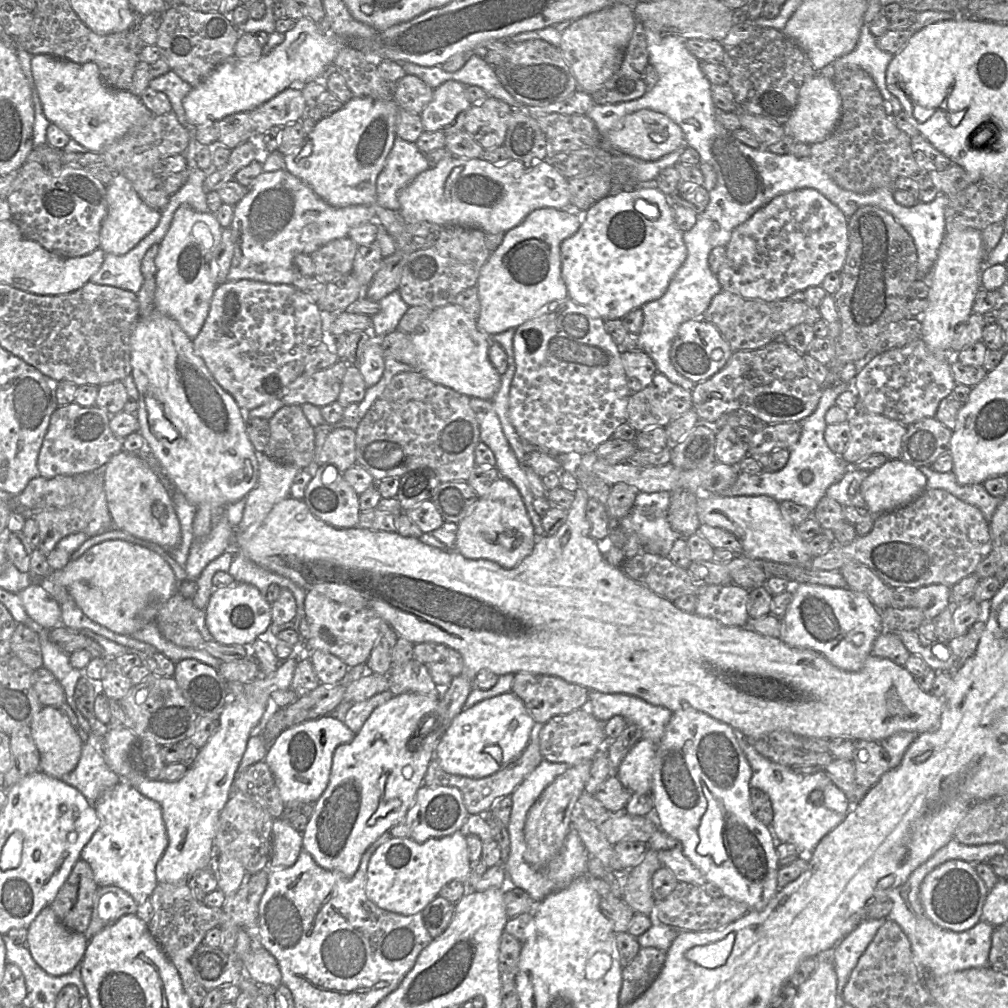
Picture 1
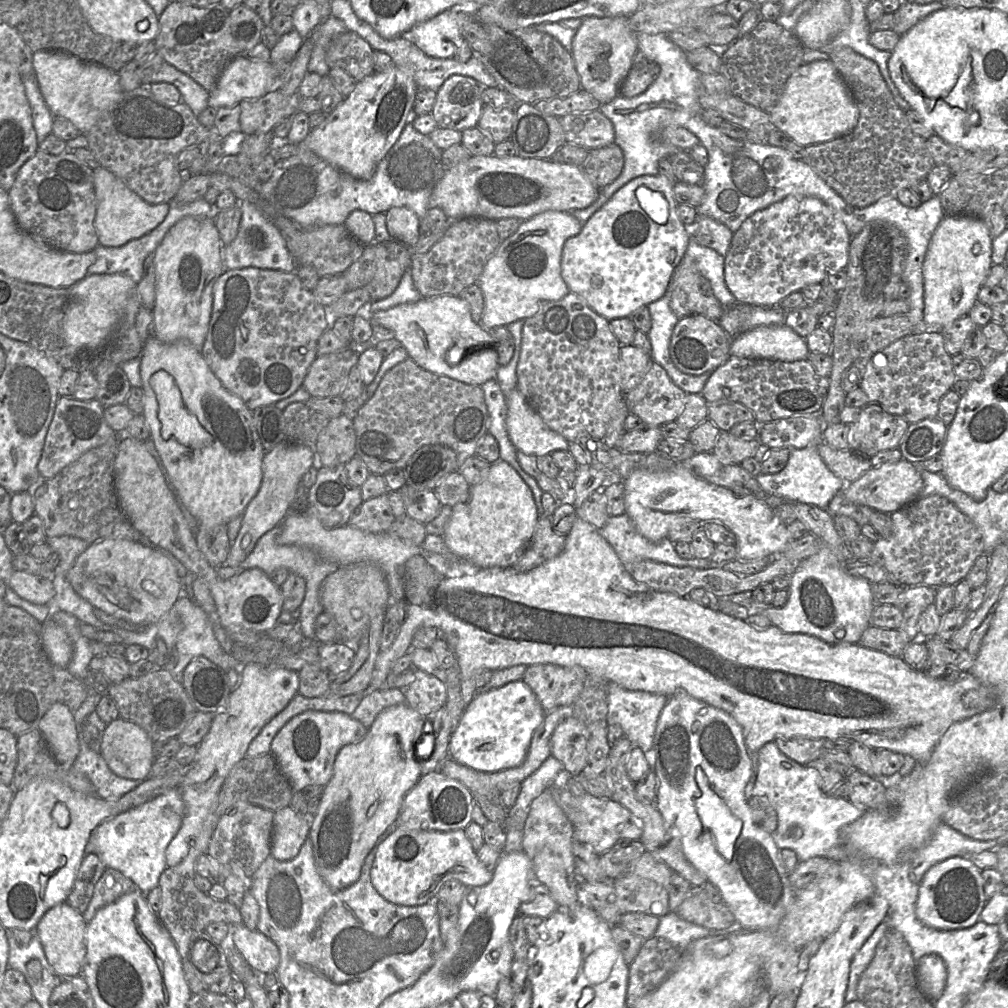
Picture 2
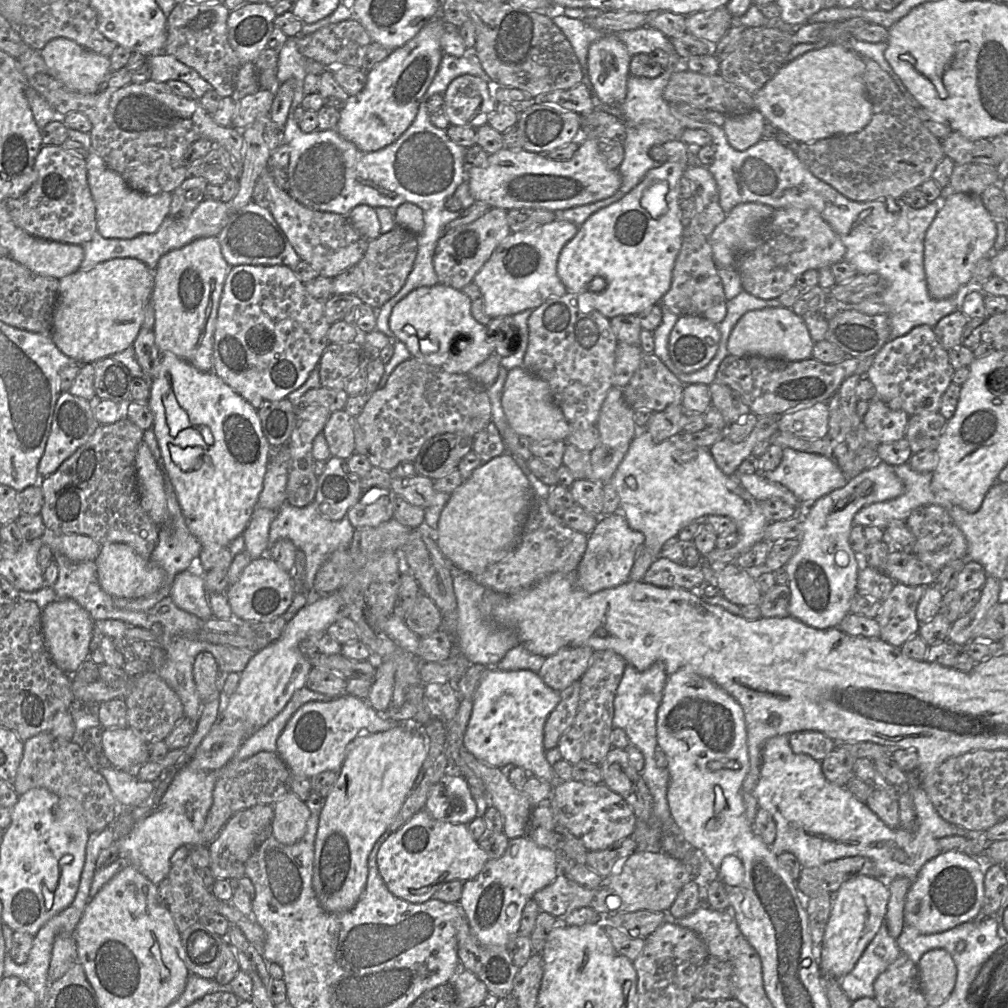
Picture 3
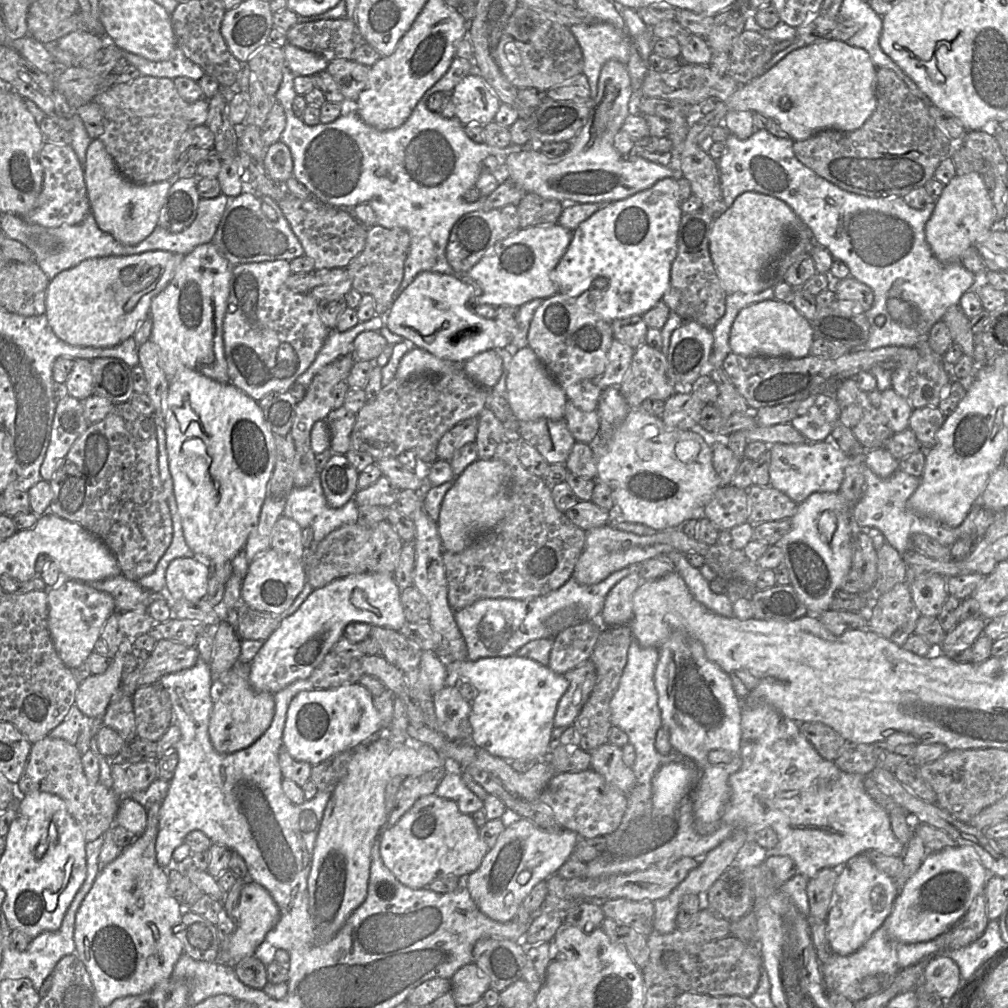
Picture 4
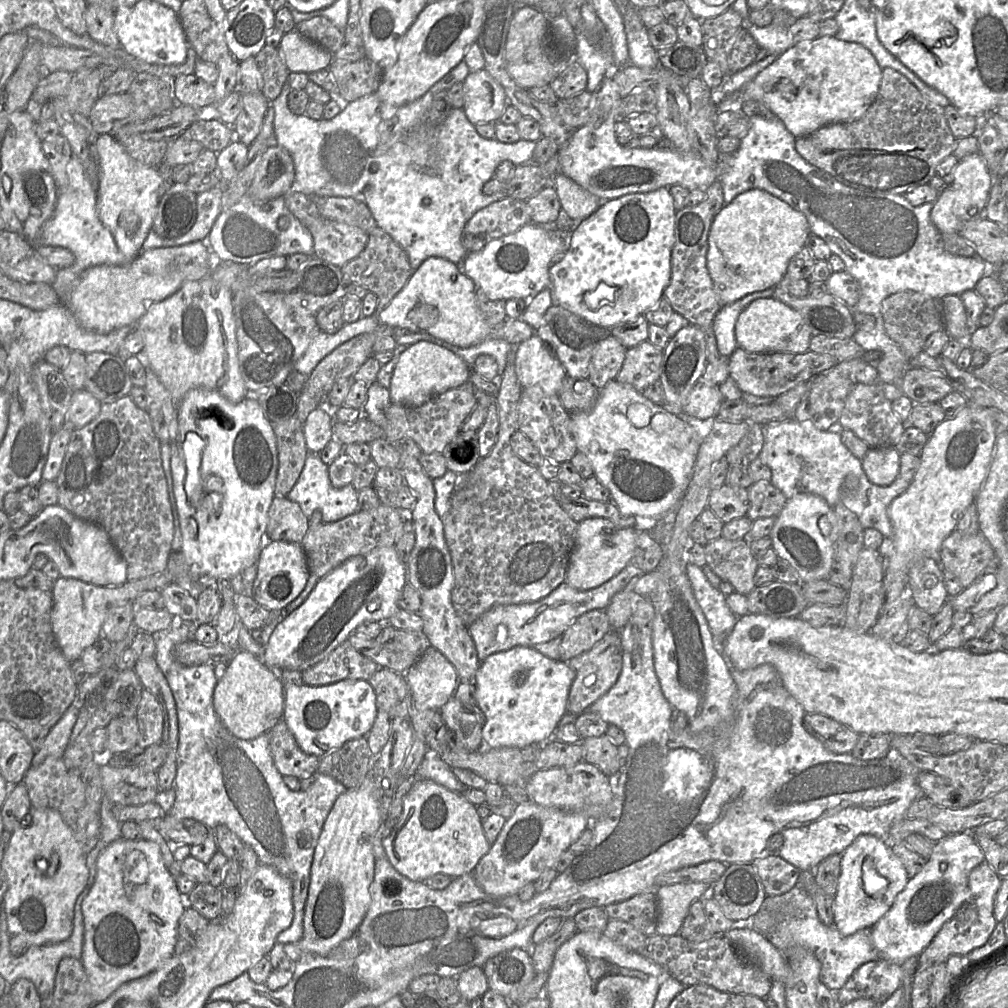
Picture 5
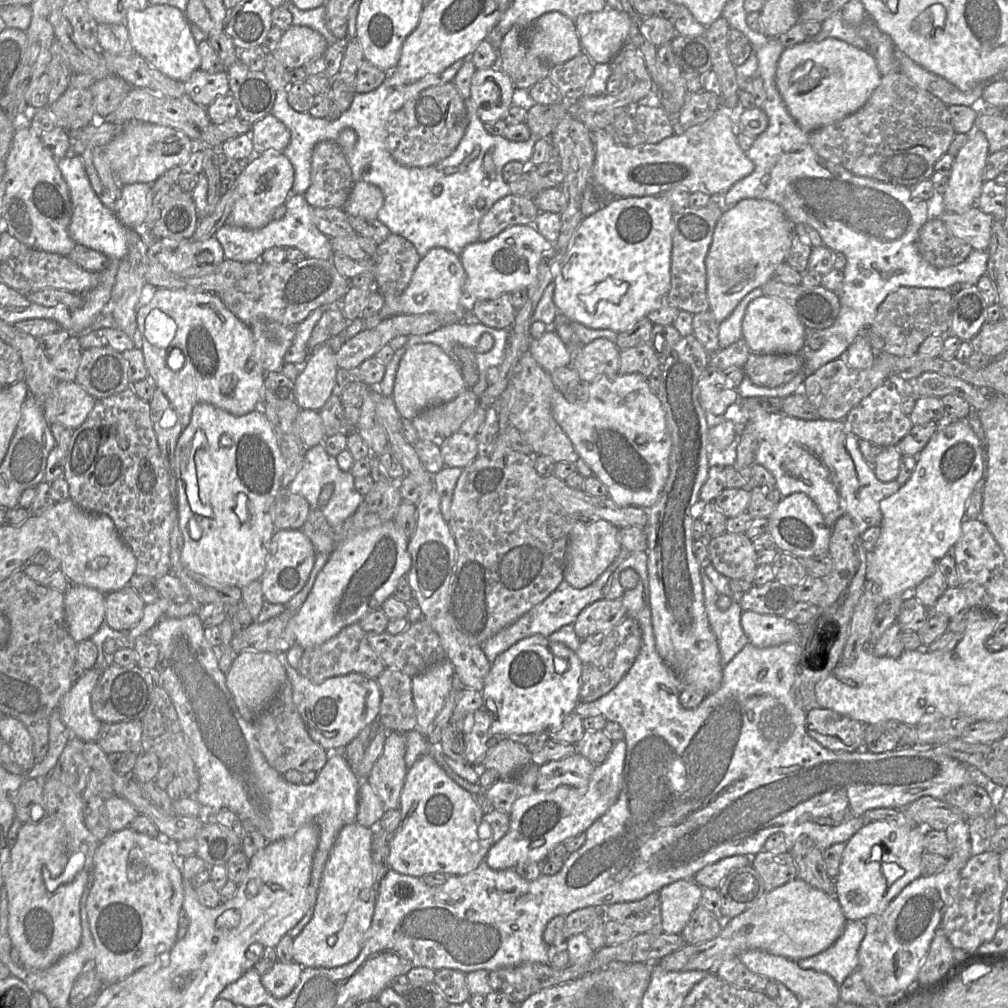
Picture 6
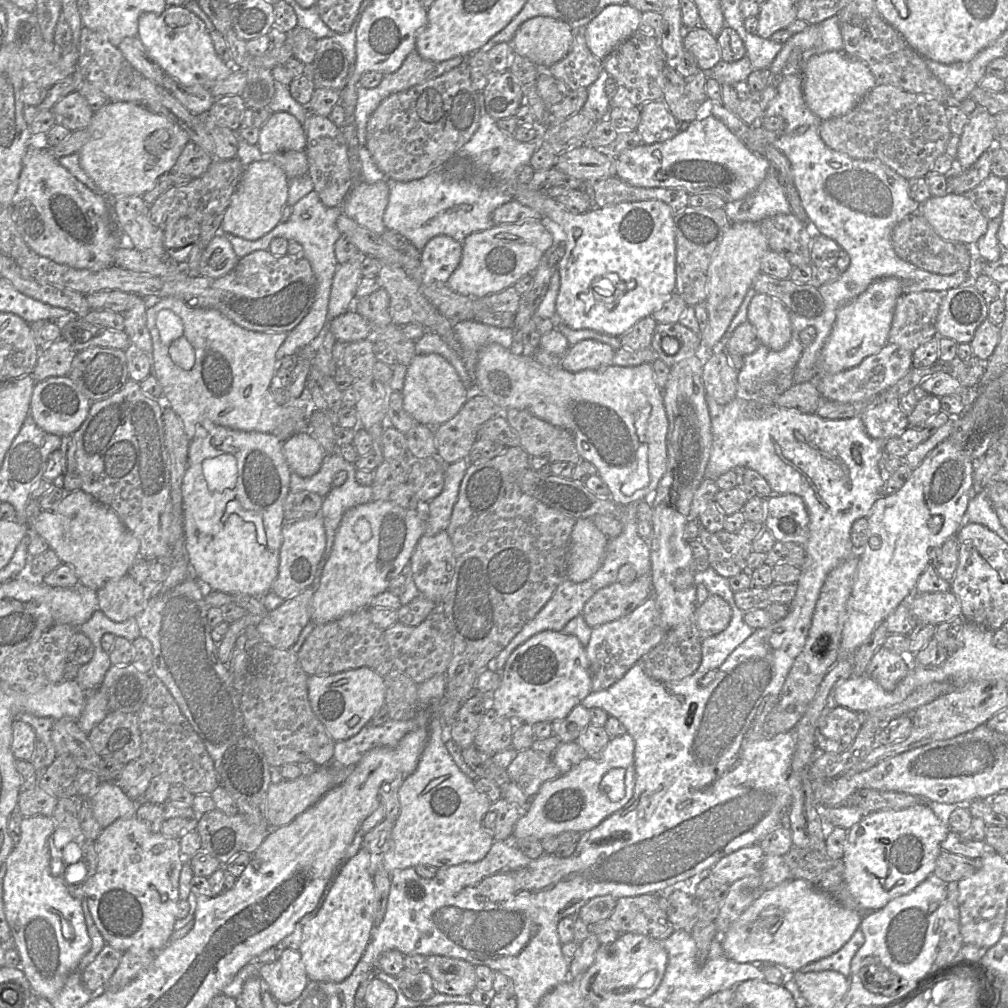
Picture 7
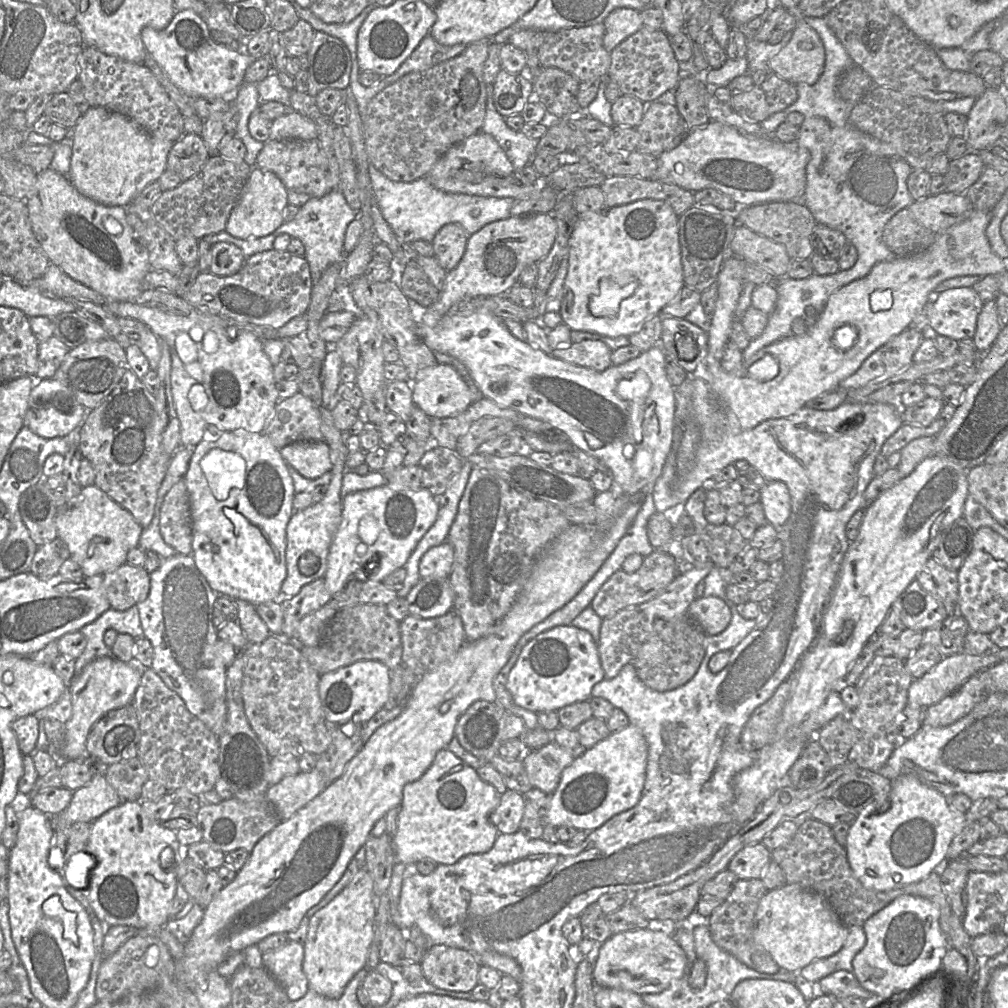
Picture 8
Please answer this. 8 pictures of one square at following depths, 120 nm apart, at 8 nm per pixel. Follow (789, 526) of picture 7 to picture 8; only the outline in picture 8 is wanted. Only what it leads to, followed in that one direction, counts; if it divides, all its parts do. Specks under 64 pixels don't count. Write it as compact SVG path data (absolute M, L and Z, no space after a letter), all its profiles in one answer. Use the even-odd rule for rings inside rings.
M769 481L760 490L760 500L766 519L780 528L791 513L791 496L787 485L781 481Z

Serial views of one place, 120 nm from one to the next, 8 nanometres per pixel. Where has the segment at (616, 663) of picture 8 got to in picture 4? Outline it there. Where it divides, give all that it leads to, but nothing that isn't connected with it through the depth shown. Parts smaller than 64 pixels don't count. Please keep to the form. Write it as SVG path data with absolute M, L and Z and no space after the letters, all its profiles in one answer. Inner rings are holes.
M588 659L565 673L564 677L568 680L569 687L557 705L553 721L554 728L570 727L574 723L594 689L596 668Z

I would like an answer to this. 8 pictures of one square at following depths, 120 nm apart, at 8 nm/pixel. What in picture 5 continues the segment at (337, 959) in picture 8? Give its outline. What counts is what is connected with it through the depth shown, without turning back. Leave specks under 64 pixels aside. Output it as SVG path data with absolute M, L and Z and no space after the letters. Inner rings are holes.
M372 771L356 788L338 797L331 809L314 852L310 885L305 905L303 937L297 943L284 944L292 962L306 953L326 955L342 941L350 938L362 923L371 904L370 886L375 874L374 837L380 825L380 800Z

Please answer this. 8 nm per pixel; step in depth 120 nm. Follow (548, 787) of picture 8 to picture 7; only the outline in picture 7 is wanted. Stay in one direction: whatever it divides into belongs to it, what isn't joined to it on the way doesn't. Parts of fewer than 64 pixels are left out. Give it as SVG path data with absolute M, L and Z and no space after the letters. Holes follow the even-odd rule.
M532 748L519 751L507 772L511 782L529 796L536 795L544 783L556 779L560 774L552 756Z

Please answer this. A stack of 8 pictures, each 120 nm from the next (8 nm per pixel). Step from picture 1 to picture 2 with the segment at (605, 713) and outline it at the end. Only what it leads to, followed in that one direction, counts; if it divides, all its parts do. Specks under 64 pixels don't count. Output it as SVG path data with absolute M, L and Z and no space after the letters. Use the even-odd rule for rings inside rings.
M616 683L608 686L608 725L618 724L634 746L649 756L659 715L670 696L627 690Z

